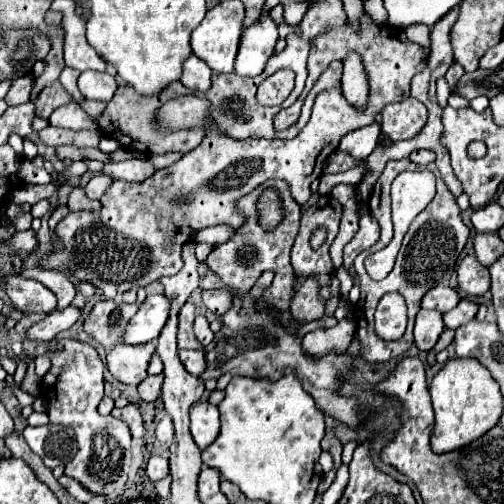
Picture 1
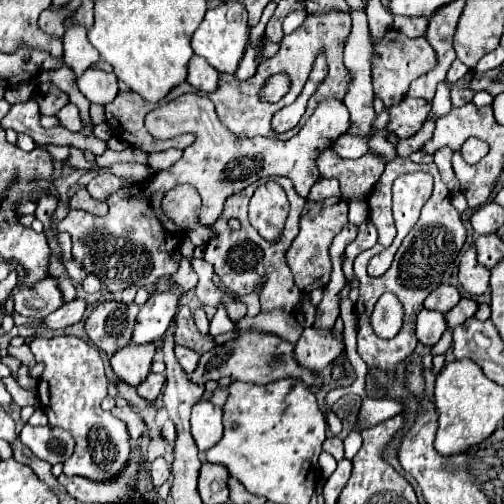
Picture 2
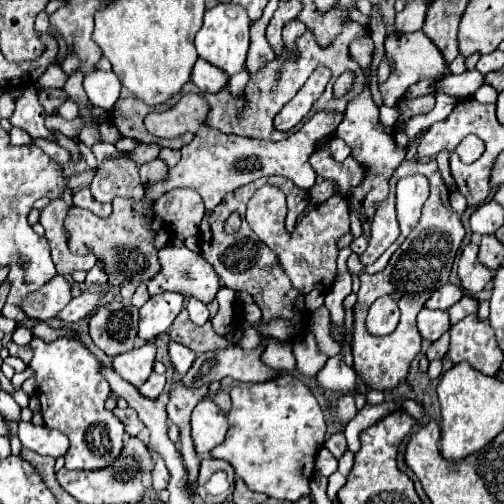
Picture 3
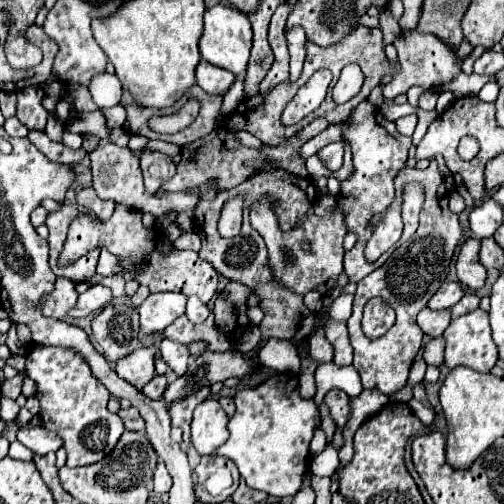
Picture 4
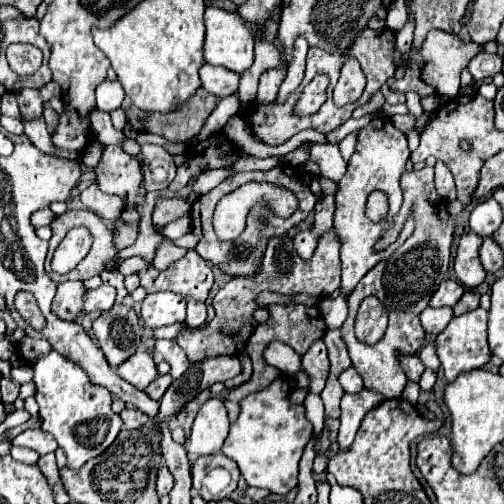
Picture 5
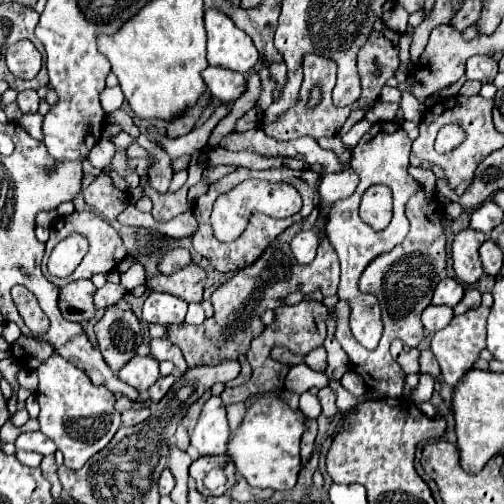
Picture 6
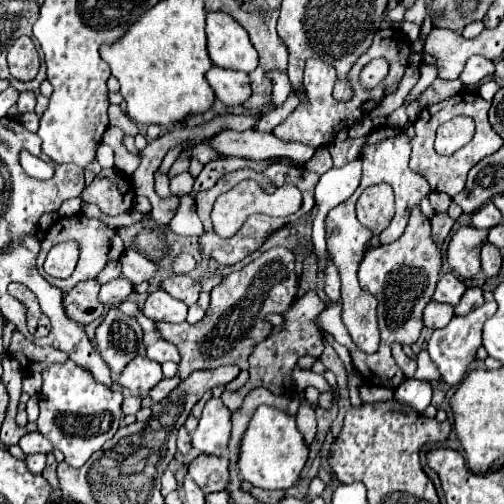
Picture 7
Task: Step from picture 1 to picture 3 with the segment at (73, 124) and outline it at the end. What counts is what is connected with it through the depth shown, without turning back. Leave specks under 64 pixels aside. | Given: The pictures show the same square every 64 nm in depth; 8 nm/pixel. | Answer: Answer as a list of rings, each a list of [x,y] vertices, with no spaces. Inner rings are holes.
[[[66,100],[60,108],[58,108],[58,116],[62,116],[64,120],[74,120],[78,116],[78,106],[70,100]]]

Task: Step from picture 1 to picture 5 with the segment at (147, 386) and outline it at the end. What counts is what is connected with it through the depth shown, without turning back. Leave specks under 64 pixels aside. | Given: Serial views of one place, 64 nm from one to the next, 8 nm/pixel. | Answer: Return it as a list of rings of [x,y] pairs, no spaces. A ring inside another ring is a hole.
[[[166,374],[166,376],[158,376],[148,388],[146,388],[146,394],[152,398],[152,400],[160,400],[164,396],[164,392],[168,390],[168,386],[172,384],[172,376]]]

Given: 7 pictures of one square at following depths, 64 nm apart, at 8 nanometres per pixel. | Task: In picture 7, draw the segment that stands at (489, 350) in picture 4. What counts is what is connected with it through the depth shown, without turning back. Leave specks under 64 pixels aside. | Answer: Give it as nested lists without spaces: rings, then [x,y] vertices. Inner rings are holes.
[[[486,302],[484,306],[472,310],[466,316],[454,316],[446,328],[434,330],[432,338],[428,340],[428,352],[434,364],[438,366],[442,380],[448,382],[450,386],[456,386],[468,372],[468,366],[476,358],[476,350],[482,346],[482,326],[484,322],[496,312],[496,302]]]

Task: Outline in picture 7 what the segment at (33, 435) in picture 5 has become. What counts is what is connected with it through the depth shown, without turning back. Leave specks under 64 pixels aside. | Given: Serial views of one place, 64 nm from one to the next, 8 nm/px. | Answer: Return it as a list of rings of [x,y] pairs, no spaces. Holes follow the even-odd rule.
[[[28,432],[28,434],[24,434],[24,436],[20,438],[18,446],[24,450],[24,454],[36,454],[36,452],[46,454],[46,452],[52,450],[50,440],[46,440],[40,432]]]

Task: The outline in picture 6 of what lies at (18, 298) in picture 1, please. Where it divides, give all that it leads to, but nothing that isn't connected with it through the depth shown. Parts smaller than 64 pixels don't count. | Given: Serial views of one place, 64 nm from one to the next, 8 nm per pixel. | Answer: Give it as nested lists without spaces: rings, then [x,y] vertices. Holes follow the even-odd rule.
[[[78,280],[62,288],[60,290],[60,310],[64,318],[70,322],[92,320],[98,310],[94,306],[94,294],[96,294],[96,286],[92,284],[92,280]]]

